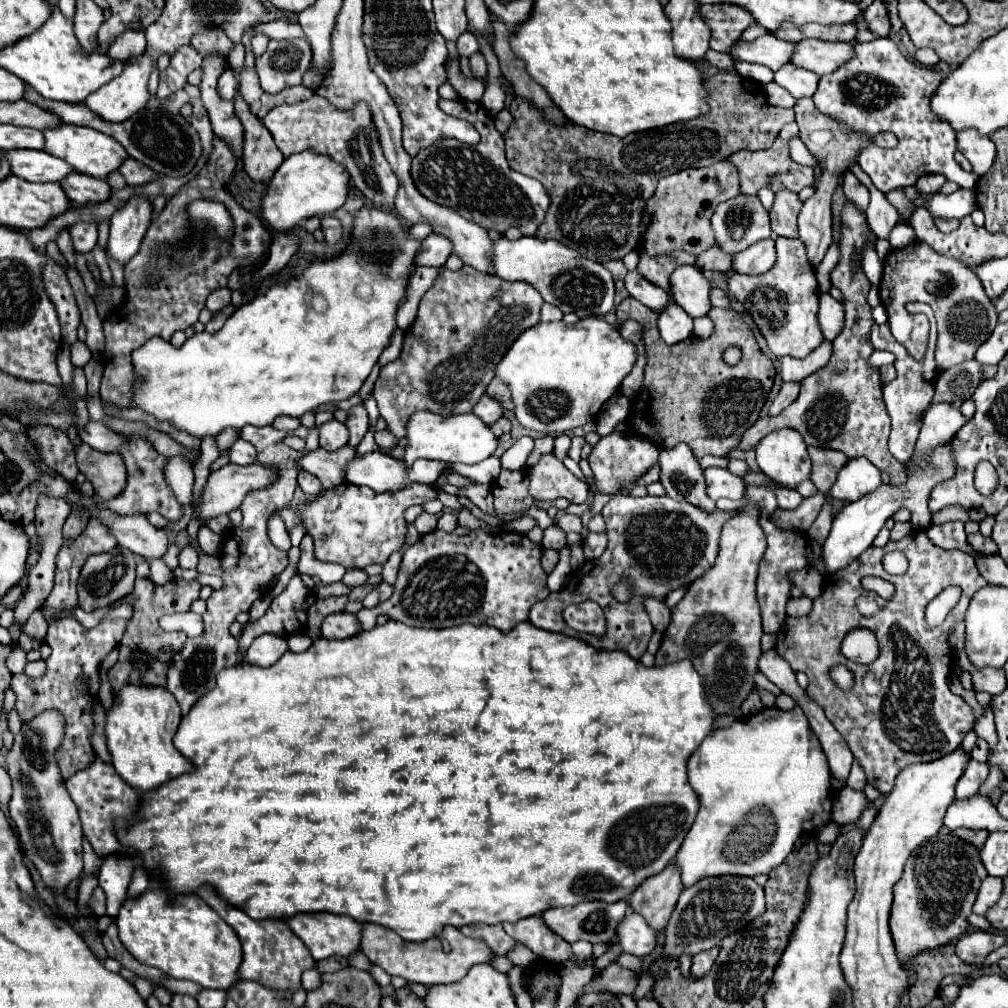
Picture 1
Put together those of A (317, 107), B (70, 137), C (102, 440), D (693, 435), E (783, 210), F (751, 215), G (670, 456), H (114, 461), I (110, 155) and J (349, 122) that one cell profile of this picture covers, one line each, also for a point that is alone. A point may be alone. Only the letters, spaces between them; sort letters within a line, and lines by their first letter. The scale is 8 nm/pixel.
A J
B I
C
D
E
F
G
H

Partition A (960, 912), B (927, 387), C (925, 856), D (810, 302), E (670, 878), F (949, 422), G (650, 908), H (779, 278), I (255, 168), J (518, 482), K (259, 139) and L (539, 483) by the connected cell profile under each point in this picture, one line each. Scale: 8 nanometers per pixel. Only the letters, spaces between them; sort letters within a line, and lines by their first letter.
A C
B
D H
E G
F
I K
J
L

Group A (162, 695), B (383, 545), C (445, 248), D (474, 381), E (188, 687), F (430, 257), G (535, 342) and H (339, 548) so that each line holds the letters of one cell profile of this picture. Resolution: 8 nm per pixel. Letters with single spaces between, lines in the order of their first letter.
A
B H
C F
D
E
G

